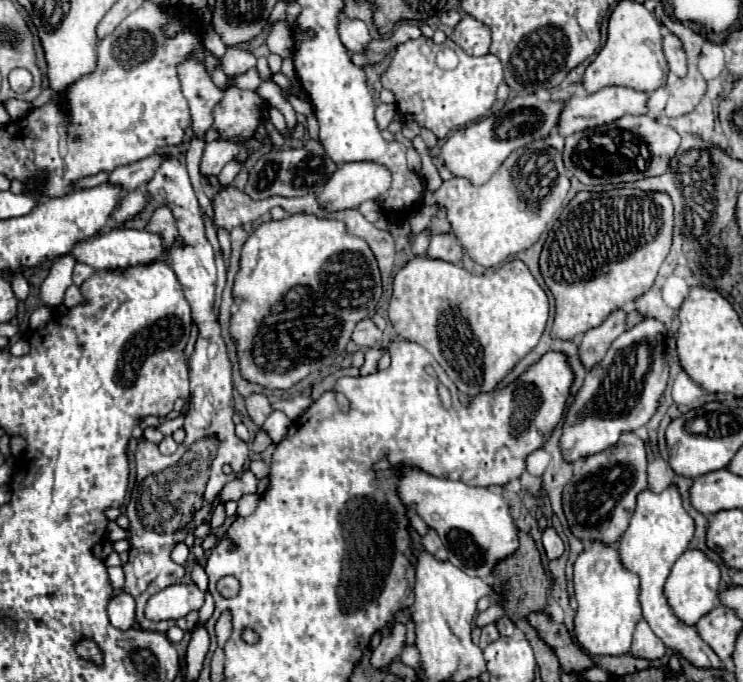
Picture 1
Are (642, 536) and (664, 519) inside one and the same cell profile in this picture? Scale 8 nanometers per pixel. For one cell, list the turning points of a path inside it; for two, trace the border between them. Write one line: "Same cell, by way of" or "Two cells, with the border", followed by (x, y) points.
Same cell, by way of (664, 525)

